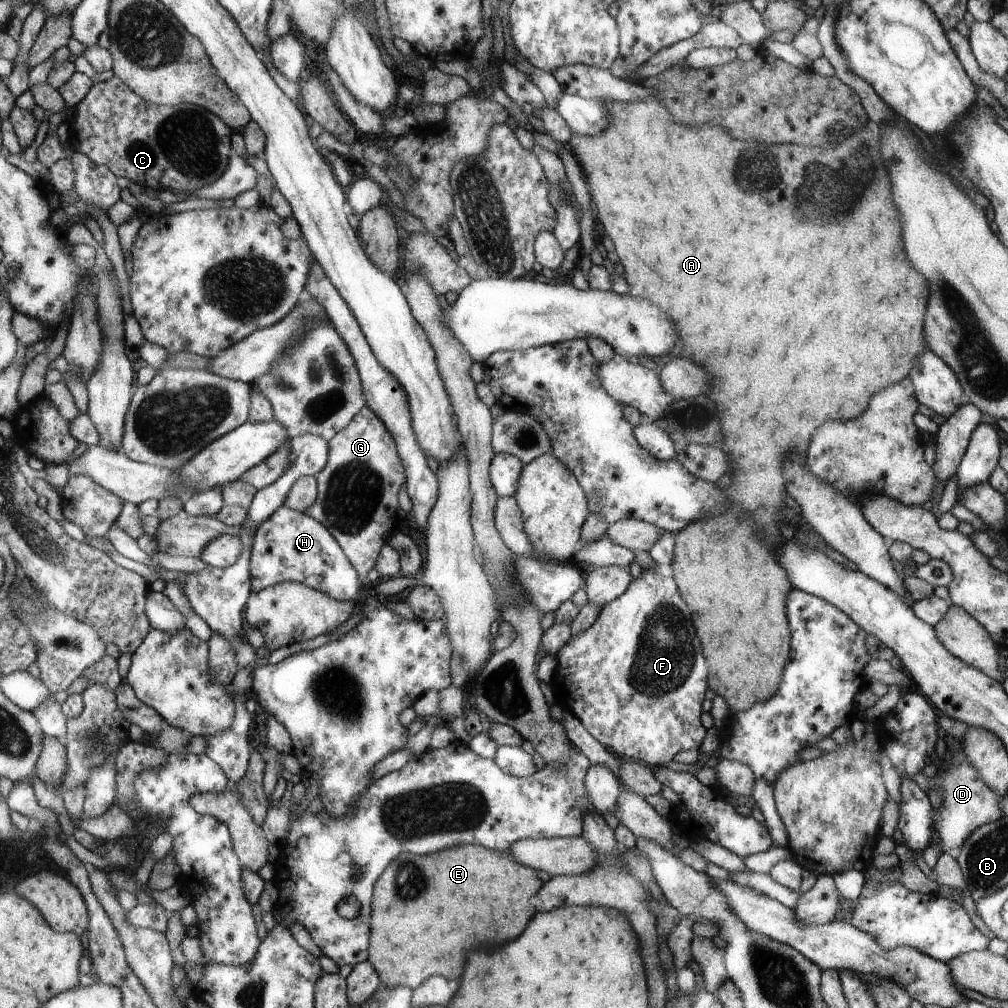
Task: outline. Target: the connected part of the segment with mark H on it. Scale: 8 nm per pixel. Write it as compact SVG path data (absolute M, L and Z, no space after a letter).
M285 504L257 528L251 550L253 592L286 581L300 582L341 600L355 600L362 591L361 575L329 529Z

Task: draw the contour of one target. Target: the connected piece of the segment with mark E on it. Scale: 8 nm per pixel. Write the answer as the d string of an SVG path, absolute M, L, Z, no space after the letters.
M466 844L466 846L456 846L450 850L442 850L430 856L414 856L414 854L402 854L398 862L390 864L390 870L378 877L377 884L373 888L372 912L370 915L370 926L372 927L372 936L369 940L369 958L368 961L376 969L378 978L383 986L408 986L410 990L415 990L423 982L429 980L430 976L444 976L450 980L456 980L462 976L462 968L466 964L466 954L476 948L488 948L488 946L500 946L504 942L498 942L494 938L504 938L506 942L518 938L530 918L536 914L534 906L530 903L530 898L540 890L545 883L540 880L536 870L533 867L526 866L525 863L518 862L514 854L508 854L507 851L496 851L478 846L478 844Z

